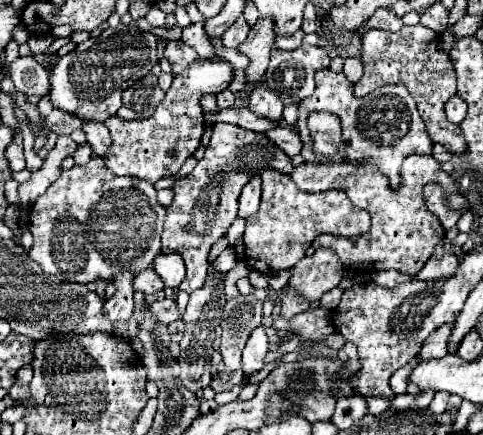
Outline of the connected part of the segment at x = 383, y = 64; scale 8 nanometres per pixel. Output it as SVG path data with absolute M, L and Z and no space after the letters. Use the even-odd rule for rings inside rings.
M421 24L403 26L401 32L397 32L397 34L383 32L383 30L369 30L363 36L361 62L365 66L365 72L363 72L361 80L355 84L355 96L365 96L365 94L373 92L375 88L379 88L381 84L407 86L407 90L415 98L417 109L425 122L425 128L427 128L427 134L431 136L431 140L443 144L453 154L465 152L465 140L461 140L461 130L457 124L447 120L445 108L443 108L445 102L451 96L455 96L455 92L457 92L455 72L453 72L449 56L445 52L441 52L439 38L433 30L429 30ZM389 48L395 48L393 54L389 54L391 52Z

